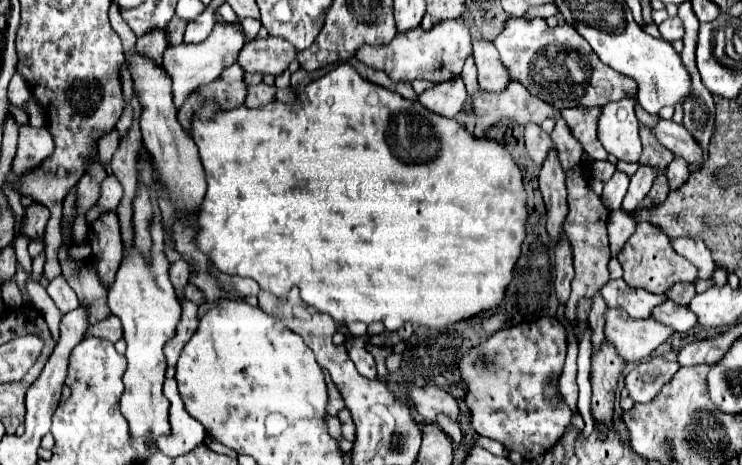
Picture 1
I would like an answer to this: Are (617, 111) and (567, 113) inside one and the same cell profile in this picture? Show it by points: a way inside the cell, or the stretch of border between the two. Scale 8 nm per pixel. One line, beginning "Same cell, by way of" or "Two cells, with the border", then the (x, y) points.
Two cells, with the border (601, 107), (597, 125), (597, 137), (600, 144), (604, 146), (604, 150), (609, 154)

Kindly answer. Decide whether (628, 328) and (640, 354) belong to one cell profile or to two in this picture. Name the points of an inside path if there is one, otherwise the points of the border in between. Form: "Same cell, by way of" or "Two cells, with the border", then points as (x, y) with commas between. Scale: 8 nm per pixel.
Same cell, by way of (635, 341)

